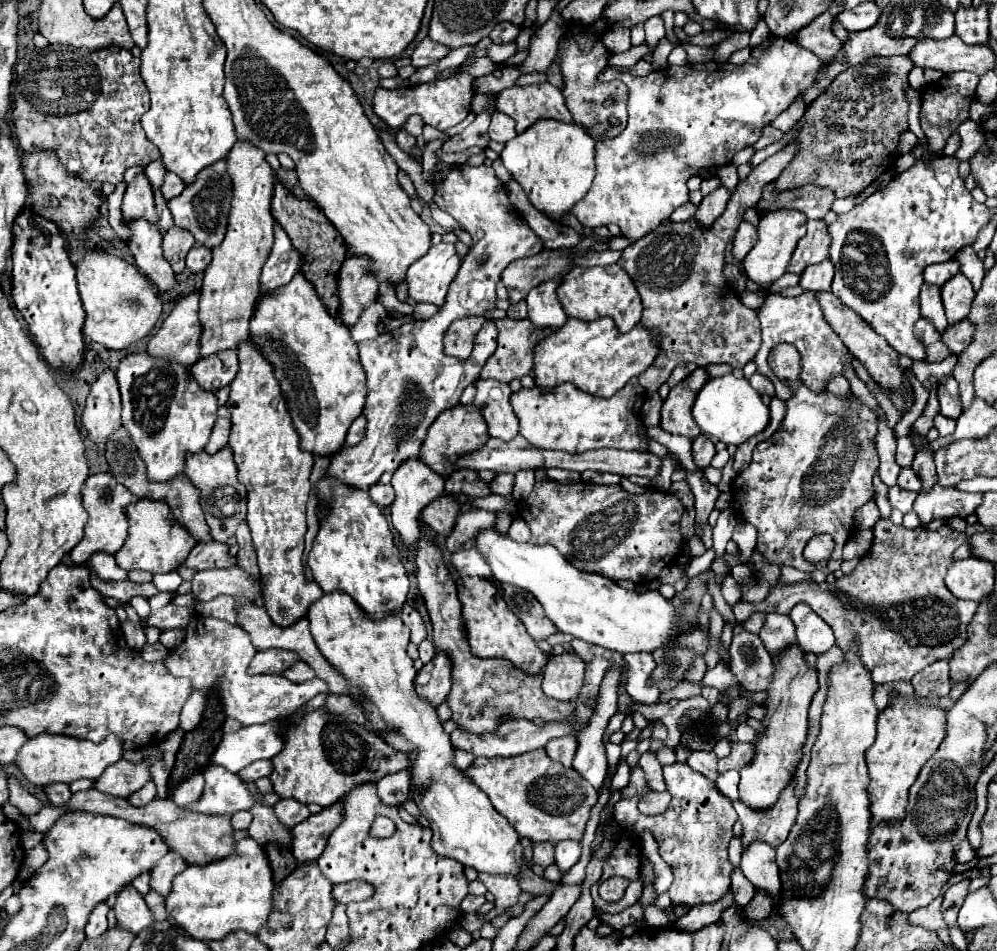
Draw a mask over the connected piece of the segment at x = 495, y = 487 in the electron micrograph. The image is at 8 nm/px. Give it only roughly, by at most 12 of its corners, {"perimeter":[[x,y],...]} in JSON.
{"perimeter":[[497,474],[489,482],[493,494],[513,500],[513,474]]}

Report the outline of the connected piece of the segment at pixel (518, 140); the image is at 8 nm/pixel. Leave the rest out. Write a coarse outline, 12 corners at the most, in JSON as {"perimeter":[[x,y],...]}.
{"perimeter":[[537,122],[501,160],[555,222],[595,178],[579,124]]}

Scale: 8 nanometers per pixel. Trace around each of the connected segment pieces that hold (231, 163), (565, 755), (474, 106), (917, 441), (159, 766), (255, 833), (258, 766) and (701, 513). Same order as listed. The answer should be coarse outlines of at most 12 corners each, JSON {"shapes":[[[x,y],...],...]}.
{"shapes":[[[237,140],[227,234],[205,270],[201,356],[249,336],[275,170]],[[575,736],[555,738],[545,750],[569,768],[577,750]],[[475,93],[471,111],[481,113],[491,101],[490,94]],[[925,436],[909,438],[917,448],[913,470],[921,474],[923,490],[937,484],[933,450]],[[163,760],[153,764],[151,780],[157,786],[157,796],[167,798],[169,774]],[[255,802],[247,832],[259,844],[291,842],[273,806]],[[257,760],[239,772],[243,780],[271,776],[273,762]],[[687,472],[695,494],[695,522],[705,526],[719,496],[717,486],[703,478],[703,472]]]}

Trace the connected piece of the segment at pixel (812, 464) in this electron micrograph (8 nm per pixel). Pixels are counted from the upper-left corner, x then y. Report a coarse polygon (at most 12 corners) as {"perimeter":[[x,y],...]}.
{"perimeter":[[769,364],[795,388],[731,494],[771,564],[809,574],[873,498],[879,418],[853,394],[797,382]]}

